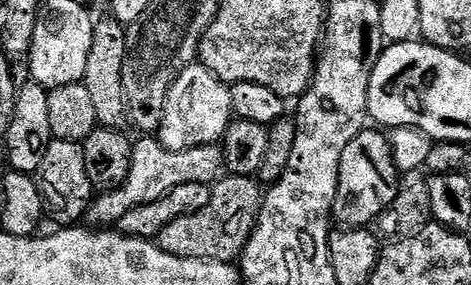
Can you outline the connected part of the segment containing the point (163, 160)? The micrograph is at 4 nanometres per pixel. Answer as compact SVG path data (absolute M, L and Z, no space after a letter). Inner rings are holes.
M142 136L139 139L134 142L132 168L128 168L128 180L124 180L124 184L120 184L114 190L99 193L91 202L90 211L85 217L85 221L91 227L113 227L132 209L160 200L166 193L172 192L182 184L210 184L223 173L222 152L217 145L169 150L162 146L157 137Z

